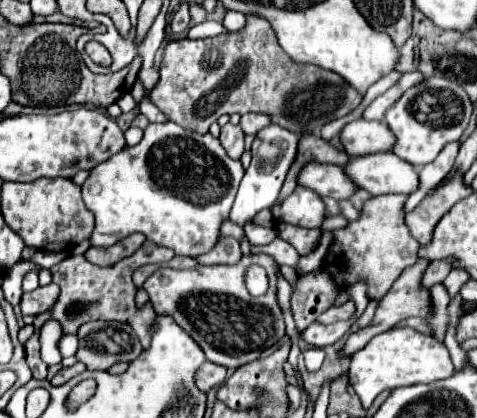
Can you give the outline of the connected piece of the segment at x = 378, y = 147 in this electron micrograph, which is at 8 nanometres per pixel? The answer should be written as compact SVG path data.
M358 118L340 130L340 142L344 152L350 156L390 152L394 146L394 134L384 122L368 122Z

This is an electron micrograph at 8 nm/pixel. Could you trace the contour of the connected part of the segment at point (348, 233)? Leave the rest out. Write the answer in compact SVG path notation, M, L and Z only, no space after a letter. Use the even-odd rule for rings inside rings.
M388 194L388 196L374 196L364 202L358 220L348 222L342 230L334 230L334 242L322 262L322 270L330 274L338 288L336 304L344 304L350 300L348 288L356 282L366 282L366 296L368 300L380 300L390 286L398 280L404 268L416 262L416 252L420 244L410 236L410 230L404 222L402 204L408 196L404 194Z

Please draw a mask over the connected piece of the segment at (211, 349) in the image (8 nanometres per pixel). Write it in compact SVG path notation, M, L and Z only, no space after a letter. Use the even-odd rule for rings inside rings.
M256 254L256 256L242 256L240 262L236 262L234 266L200 266L198 264L196 268L190 268L190 270L174 270L174 268L162 266L154 274L148 276L148 280L144 282L144 290L150 294L154 312L158 316L166 314L166 316L174 318L174 322L178 322L178 326L182 326L182 330L186 330L186 334L190 334L190 338L194 338L194 342L198 342L198 346L206 354L206 360L220 364L228 370L236 370L238 366L258 360L266 348L274 346L286 334L284 318L282 318L282 312L276 302L276 274L274 274L272 264L274 264L272 256ZM250 264L264 266L264 270L268 274L268 282L270 282L270 288L266 290L266 294L262 294L258 298L250 296L244 286L244 272Z

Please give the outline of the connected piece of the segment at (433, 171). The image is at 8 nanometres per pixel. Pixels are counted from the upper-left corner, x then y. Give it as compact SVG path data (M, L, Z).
M450 142L450 144L444 146L442 154L434 162L422 166L422 170L420 170L420 186L418 186L418 190L414 194L410 194L410 198L408 198L408 202L404 206L406 212L410 212L414 206L418 206L420 200L426 196L426 192L430 188L434 188L452 170L454 160L458 156L458 148L460 148L460 142Z

